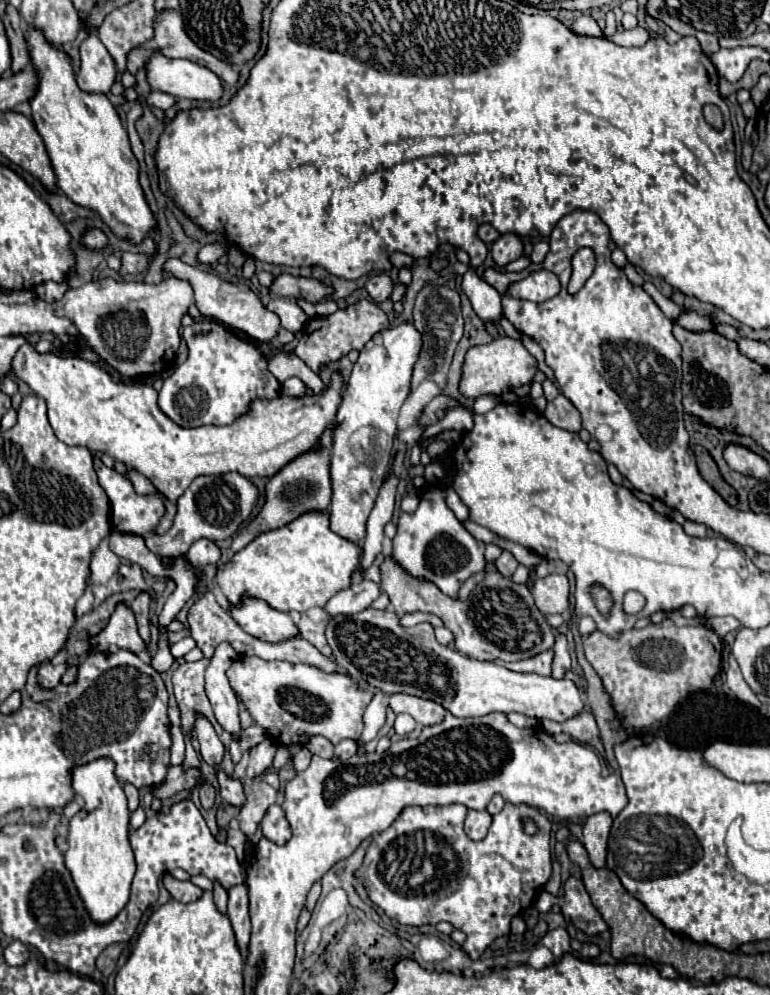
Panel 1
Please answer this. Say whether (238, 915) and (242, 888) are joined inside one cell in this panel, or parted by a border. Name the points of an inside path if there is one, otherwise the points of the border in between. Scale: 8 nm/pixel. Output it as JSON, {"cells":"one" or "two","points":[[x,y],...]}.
{"cells":"one","points":[[242,912]]}

